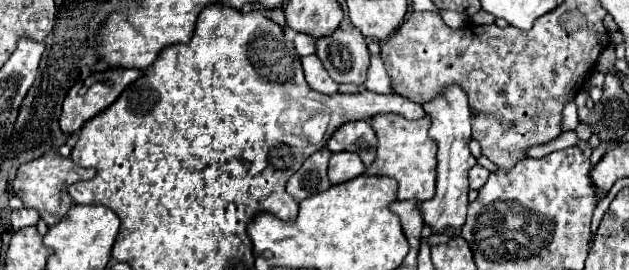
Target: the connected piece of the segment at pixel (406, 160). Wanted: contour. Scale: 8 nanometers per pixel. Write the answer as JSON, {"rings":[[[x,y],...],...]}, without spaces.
{"rings":[[[377,115],[371,119],[371,127],[377,133],[379,147],[377,159],[365,171],[367,175],[389,175],[397,179],[399,201],[425,201],[435,195],[437,177],[437,143],[429,137],[429,117],[409,121],[401,115]]]}

